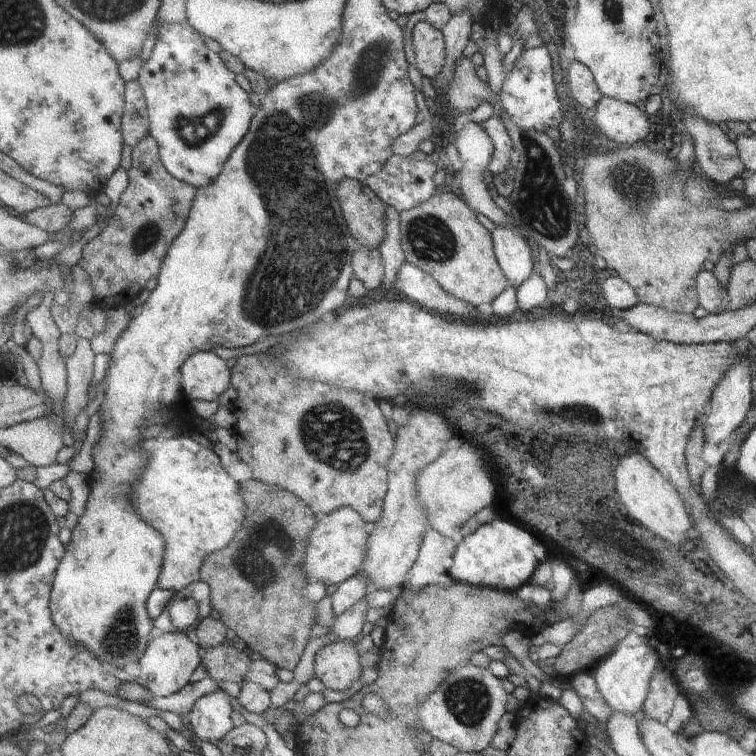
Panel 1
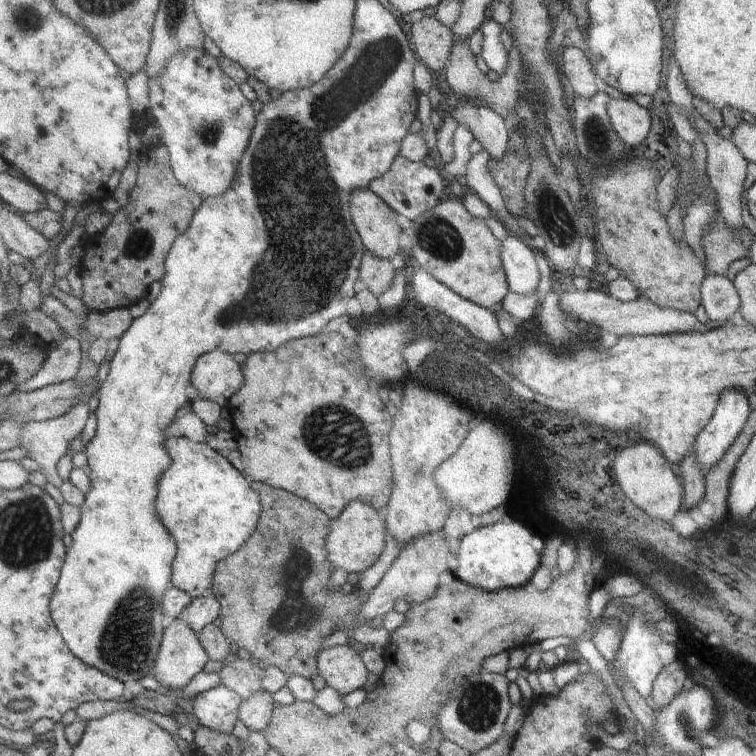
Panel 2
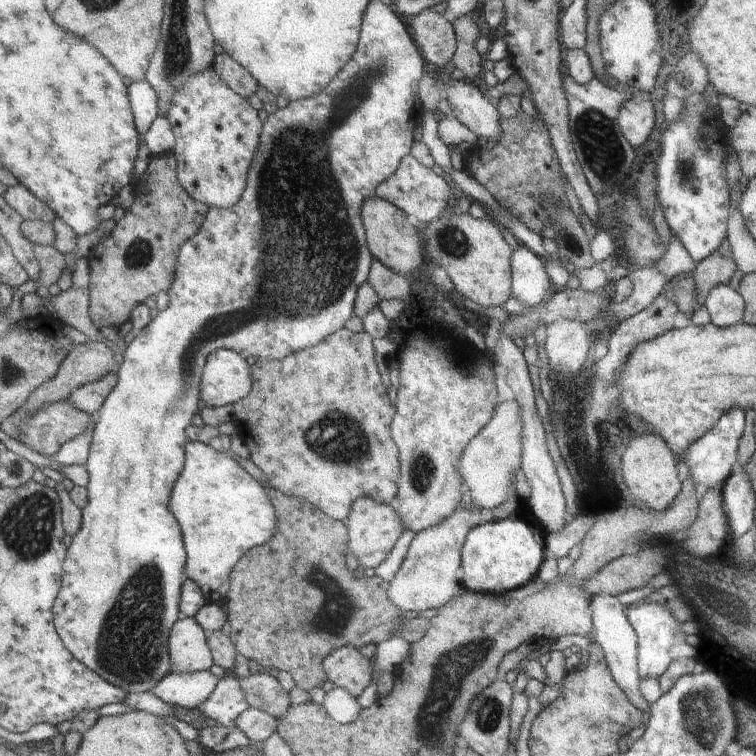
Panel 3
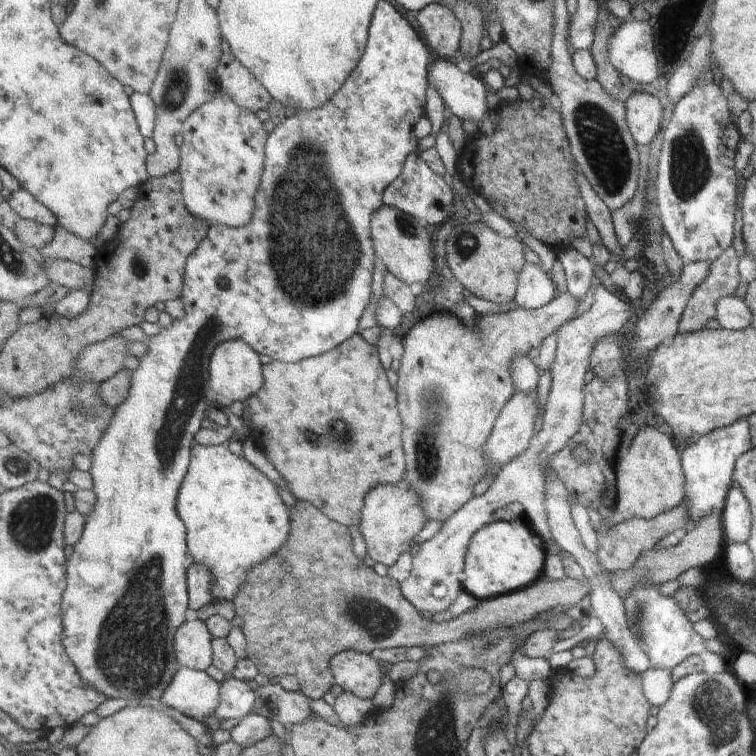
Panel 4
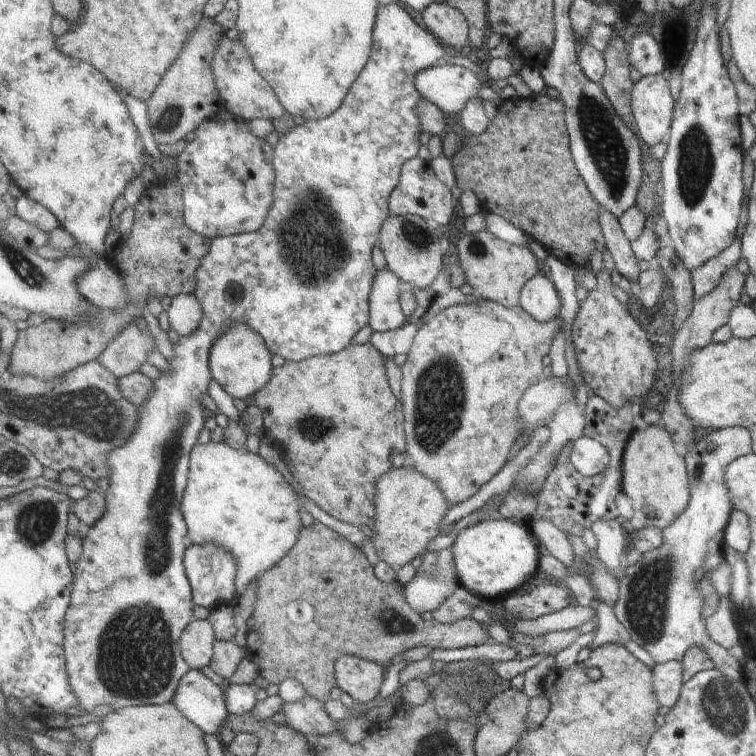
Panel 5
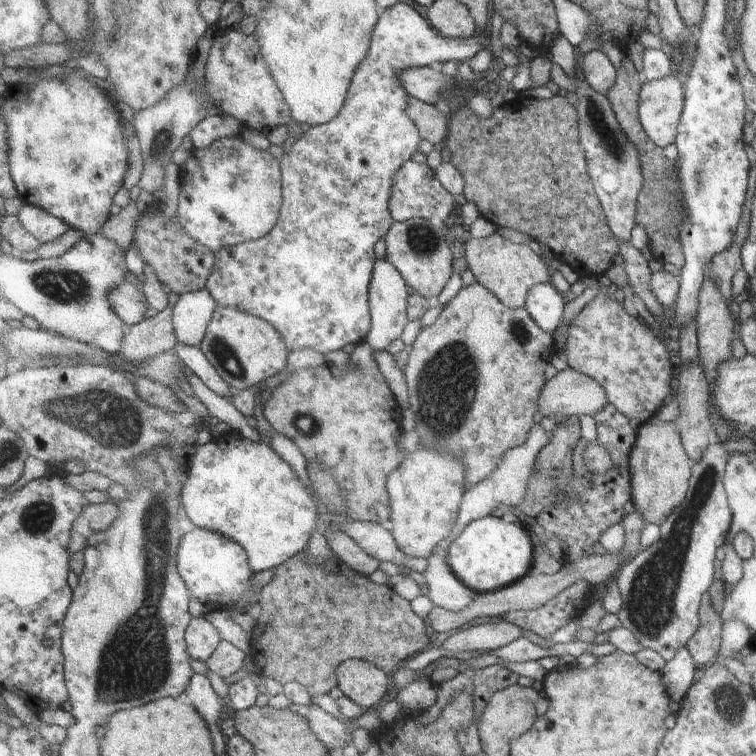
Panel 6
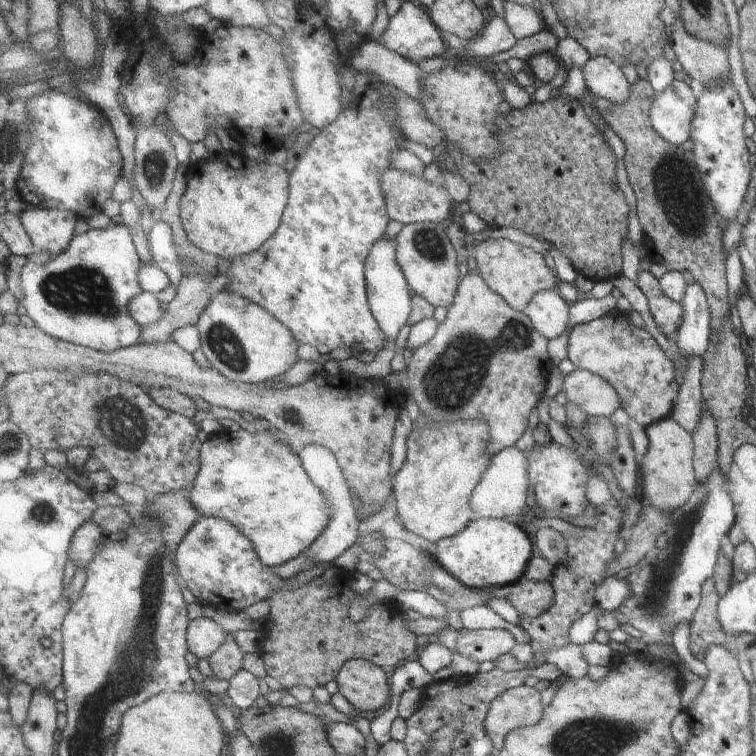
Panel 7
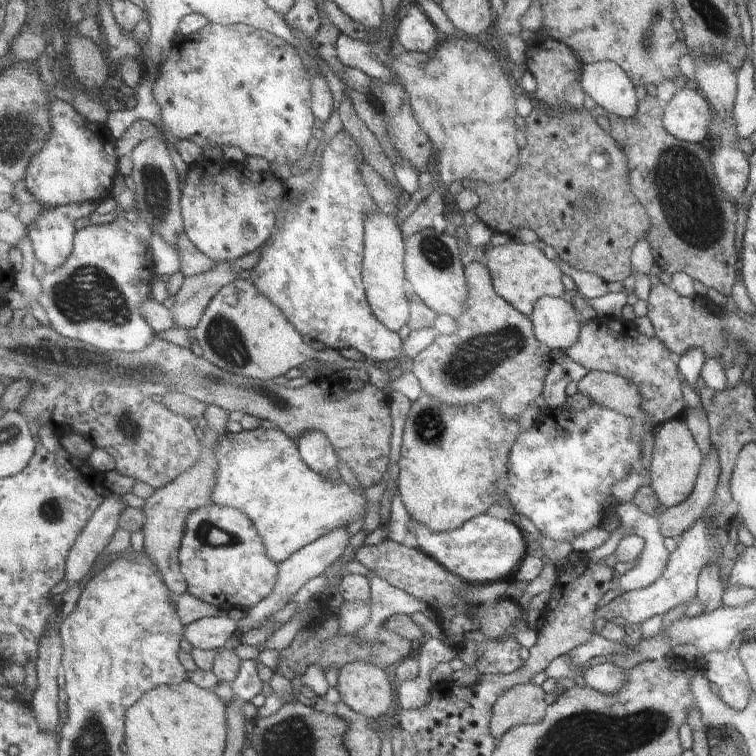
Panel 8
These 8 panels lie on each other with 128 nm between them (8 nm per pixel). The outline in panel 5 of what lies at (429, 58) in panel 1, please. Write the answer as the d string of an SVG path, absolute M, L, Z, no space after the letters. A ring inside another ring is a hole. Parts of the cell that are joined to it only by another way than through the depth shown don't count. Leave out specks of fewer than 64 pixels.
M436 2L422 12L425 26L453 53L469 52L470 24L451 3Z

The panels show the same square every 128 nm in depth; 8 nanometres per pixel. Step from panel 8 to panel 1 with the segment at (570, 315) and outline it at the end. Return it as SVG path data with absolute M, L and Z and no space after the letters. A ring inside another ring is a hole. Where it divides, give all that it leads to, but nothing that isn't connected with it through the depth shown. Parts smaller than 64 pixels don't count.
M495 224L492 237L501 268L508 276L510 286L518 290L535 273L532 248L515 229L505 225Z

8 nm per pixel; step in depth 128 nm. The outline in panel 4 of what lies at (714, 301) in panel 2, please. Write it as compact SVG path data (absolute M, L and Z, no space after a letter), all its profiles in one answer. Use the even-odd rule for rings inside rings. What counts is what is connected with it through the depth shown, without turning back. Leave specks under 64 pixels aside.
M733 294L721 297L714 306L715 320L721 329L741 330L750 326L750 310L747 305Z

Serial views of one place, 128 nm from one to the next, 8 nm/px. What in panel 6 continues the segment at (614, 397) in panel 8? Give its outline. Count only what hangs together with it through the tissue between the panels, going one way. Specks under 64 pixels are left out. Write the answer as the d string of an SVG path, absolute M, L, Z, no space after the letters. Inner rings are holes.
M569 368L566 371L558 371L556 376L547 382L546 387L541 391L538 408L545 416L551 418L583 416L583 414L588 414L593 418L601 413L609 403L604 386L601 386L599 381L581 374L577 369Z

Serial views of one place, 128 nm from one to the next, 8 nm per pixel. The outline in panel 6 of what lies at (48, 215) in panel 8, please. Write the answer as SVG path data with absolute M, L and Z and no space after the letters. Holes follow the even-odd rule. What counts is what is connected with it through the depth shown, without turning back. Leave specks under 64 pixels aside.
M24 203L17 213L17 218L26 226L26 229L36 236L42 243L55 242L65 232L69 232L70 226L60 218L37 205Z

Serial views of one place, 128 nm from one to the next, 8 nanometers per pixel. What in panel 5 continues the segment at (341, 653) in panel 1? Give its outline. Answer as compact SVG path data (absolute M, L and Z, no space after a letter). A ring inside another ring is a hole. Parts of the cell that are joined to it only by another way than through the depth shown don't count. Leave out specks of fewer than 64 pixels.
M345 654L336 660L335 667L339 688L348 692L358 703L377 699L385 680L384 665Z

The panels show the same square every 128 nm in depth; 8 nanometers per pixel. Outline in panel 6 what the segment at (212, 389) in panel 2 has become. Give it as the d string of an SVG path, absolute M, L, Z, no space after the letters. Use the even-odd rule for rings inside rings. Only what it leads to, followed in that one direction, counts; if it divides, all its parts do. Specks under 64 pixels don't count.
M217 307L213 315L213 320L209 324L205 338L200 346L202 353L209 360L219 376L226 381L233 392L251 388L255 384L265 382L267 378L283 372L287 369L287 358L289 358L289 350L287 343L279 334L279 331L265 319L258 316L240 311L233 307Z

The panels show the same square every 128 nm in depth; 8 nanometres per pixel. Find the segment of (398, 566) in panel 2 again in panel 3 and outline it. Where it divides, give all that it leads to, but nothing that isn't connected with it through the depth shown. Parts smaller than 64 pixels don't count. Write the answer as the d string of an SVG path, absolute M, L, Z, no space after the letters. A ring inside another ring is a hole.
M459 505L455 514L434 527L420 531L409 547L404 565L390 584L389 596L402 610L441 609L462 594L462 552L471 528L471 510Z

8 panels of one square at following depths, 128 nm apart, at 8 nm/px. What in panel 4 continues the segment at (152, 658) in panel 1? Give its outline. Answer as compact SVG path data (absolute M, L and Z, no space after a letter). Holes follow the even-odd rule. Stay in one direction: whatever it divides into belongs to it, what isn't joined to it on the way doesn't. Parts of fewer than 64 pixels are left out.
M189 620L176 634L176 655L182 667L206 671L213 665L213 633L206 621Z

